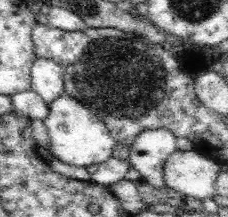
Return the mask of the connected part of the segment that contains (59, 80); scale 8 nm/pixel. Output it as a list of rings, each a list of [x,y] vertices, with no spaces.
[[[37,58],[31,70],[31,89],[48,104],[65,95],[66,69],[59,63],[45,58]]]

